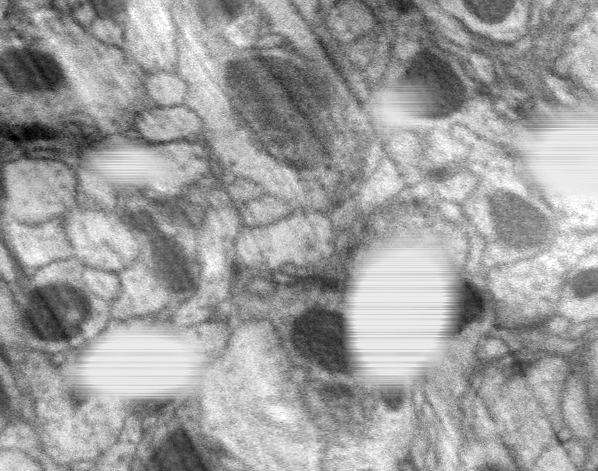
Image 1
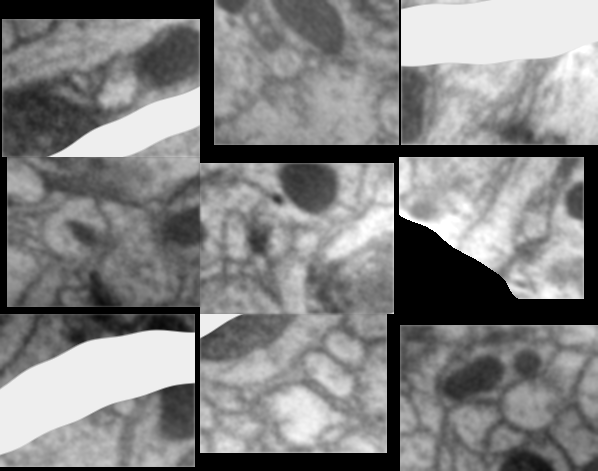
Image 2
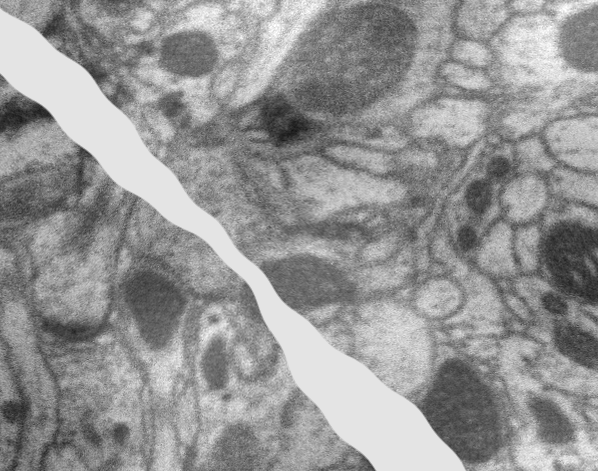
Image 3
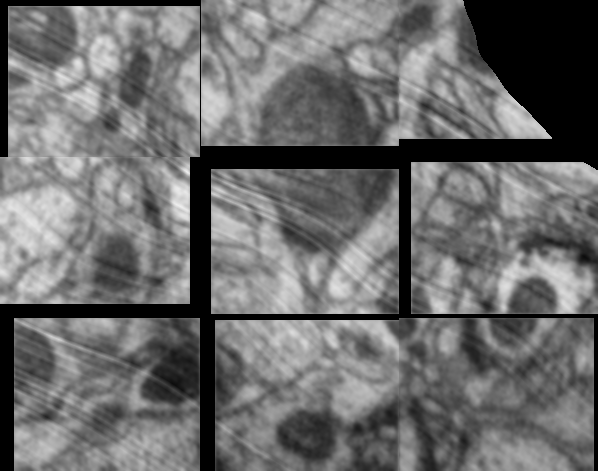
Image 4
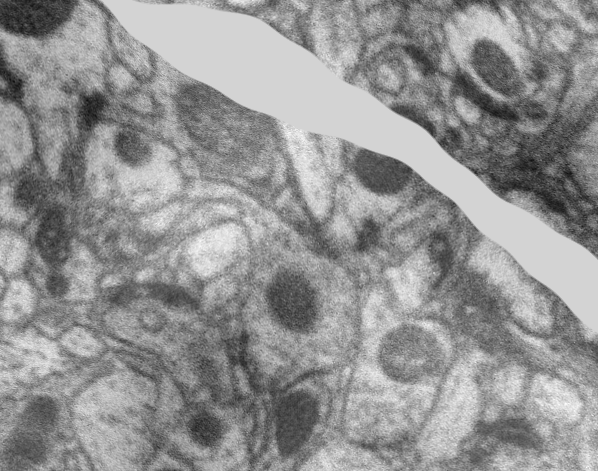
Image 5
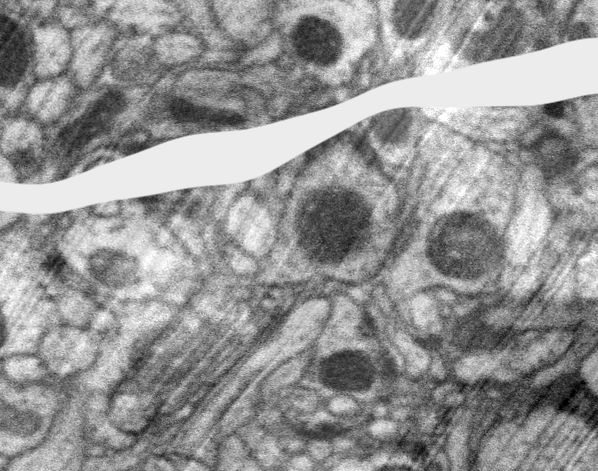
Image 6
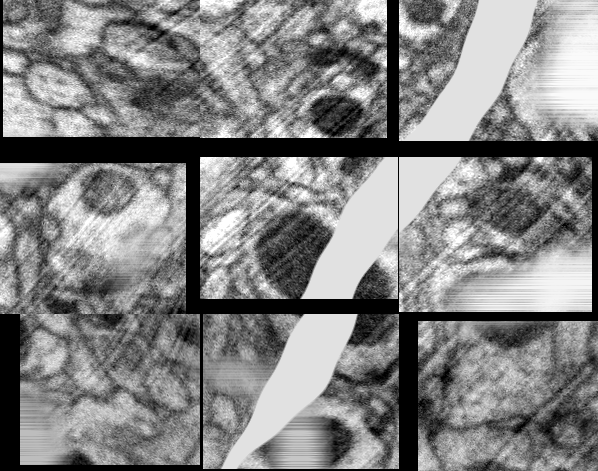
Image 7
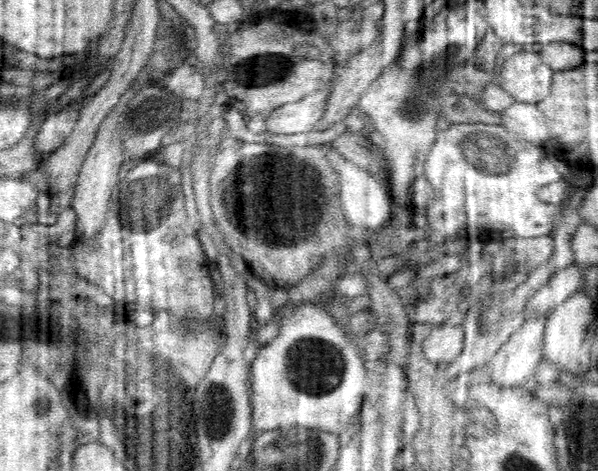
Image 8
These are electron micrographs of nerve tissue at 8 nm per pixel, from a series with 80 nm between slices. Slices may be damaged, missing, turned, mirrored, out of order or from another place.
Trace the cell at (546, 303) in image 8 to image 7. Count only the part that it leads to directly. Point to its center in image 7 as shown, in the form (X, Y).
(58, 318)

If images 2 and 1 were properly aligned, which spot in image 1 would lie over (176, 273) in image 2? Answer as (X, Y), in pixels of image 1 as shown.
(498, 264)

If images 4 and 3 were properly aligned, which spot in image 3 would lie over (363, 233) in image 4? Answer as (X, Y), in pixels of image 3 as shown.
(279, 66)

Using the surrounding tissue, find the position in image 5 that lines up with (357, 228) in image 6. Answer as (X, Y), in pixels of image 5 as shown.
(317, 313)

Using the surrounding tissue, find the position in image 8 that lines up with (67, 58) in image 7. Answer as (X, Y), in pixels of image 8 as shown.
(512, 42)

